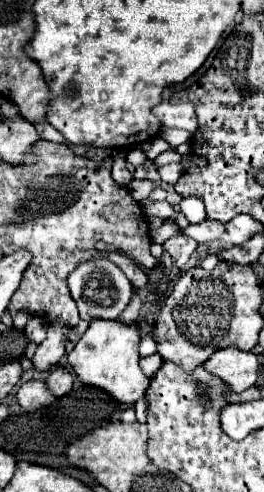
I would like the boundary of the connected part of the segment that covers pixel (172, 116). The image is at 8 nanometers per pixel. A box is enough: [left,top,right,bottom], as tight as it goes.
[154,103,198,133]

